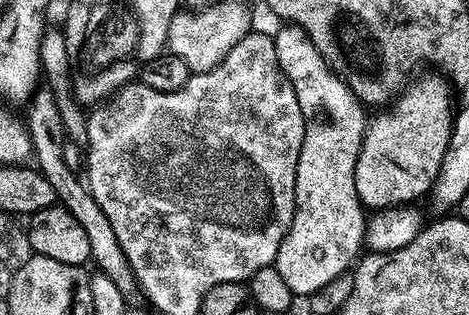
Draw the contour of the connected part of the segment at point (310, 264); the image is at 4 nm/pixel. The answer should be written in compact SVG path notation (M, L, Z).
M284 25L274 36L274 44L276 45L276 58L280 60L280 69L284 69L288 81L292 81L292 89L296 89L296 101L300 101L300 113L304 113L304 117L306 118L306 132L304 133L304 141L300 145L300 157L296 165L296 193L294 194L294 216L292 217L292 225L288 229L286 236L280 241L280 249L276 253L272 266L280 273L280 277L284 277L288 289L293 291L295 296L302 297L303 295L303 297L309 297L322 289L324 285L332 281L333 278L340 277L341 274L349 272L352 264L359 258L360 252L364 247L368 215L363 208L362 202L358 200L354 166L356 165L358 154L362 148L362 136L366 134L368 115L362 112L365 111L364 104L354 96L352 89L348 89L348 85L341 77L328 66L320 53L320 49L316 49L316 45L312 45L312 41L308 37L308 33L304 33L304 29L293 25Z

